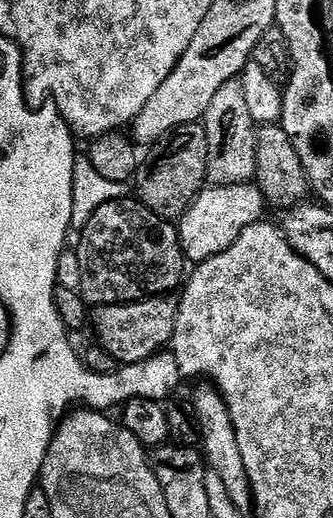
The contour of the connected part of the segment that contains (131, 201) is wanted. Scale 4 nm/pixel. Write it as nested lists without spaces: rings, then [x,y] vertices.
[[[126,197],[103,204],[79,231],[79,237],[79,294],[90,308],[165,297],[173,290],[176,292],[186,278],[187,260],[178,228],[170,220],[161,219],[154,211],[147,210],[136,198]]]

